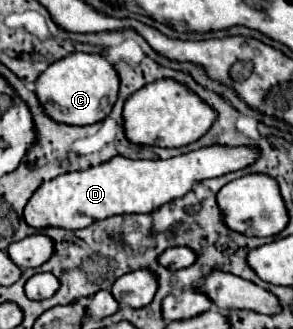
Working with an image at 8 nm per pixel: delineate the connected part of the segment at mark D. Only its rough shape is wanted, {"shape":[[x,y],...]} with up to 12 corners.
{"shape":[[213,144],[167,160],[115,156],[43,182],[23,218],[87,228],[153,212],[253,164]]}

